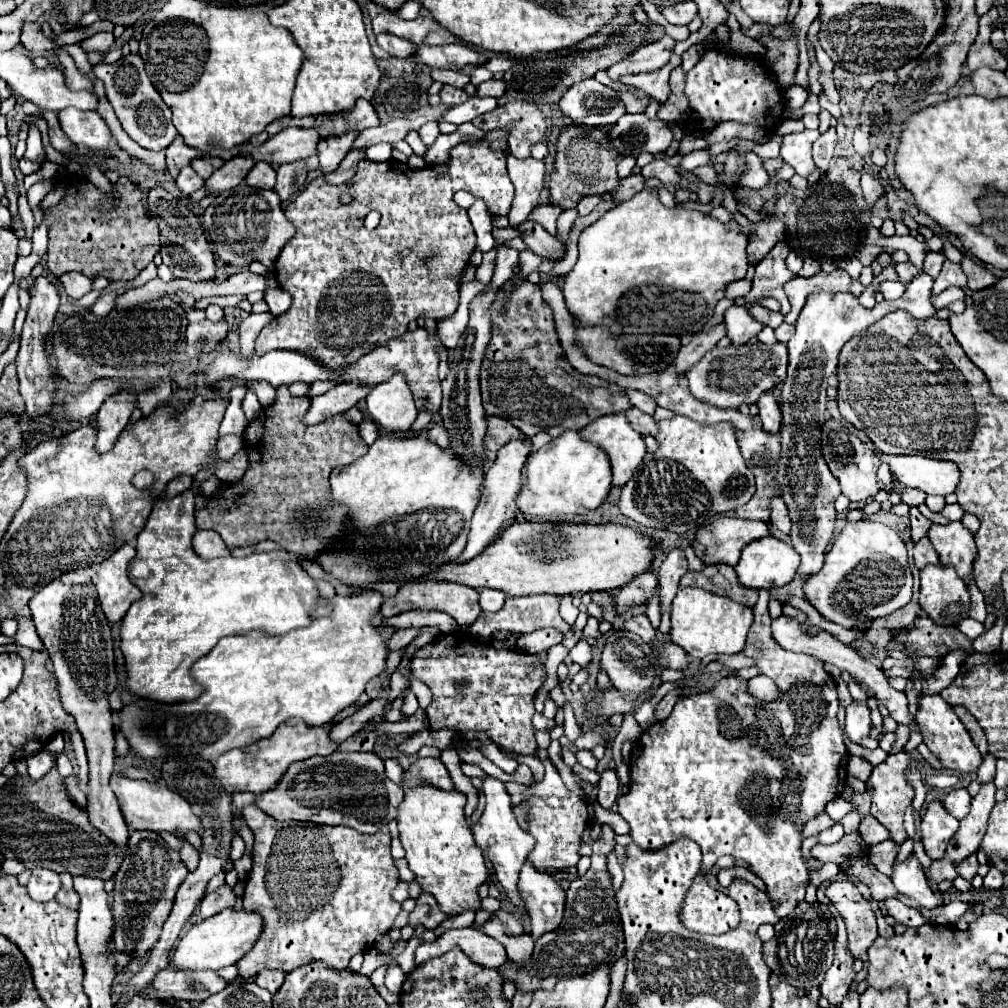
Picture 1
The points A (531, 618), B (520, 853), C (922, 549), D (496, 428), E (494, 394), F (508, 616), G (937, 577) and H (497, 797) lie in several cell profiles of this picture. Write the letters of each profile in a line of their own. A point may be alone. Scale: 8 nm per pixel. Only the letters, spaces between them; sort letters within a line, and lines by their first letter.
A F
B H
C
D
E
G

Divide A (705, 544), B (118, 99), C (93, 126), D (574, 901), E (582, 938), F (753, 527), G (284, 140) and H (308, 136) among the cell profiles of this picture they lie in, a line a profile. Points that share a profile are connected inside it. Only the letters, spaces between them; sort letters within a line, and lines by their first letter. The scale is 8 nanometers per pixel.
A F
B
C
D E
G H

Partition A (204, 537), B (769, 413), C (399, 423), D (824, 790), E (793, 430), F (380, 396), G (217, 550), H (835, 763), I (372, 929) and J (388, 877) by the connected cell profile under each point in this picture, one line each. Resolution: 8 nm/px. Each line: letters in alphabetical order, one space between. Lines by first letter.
A G
B
C F
D H
E
I J

